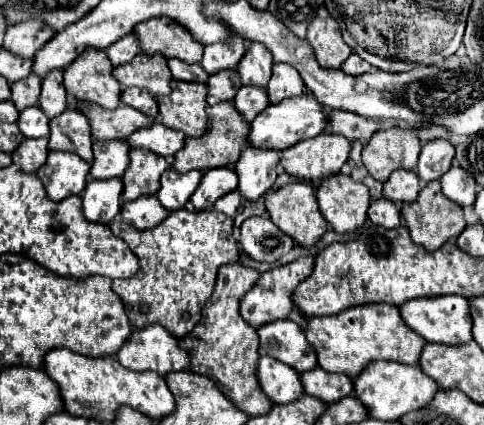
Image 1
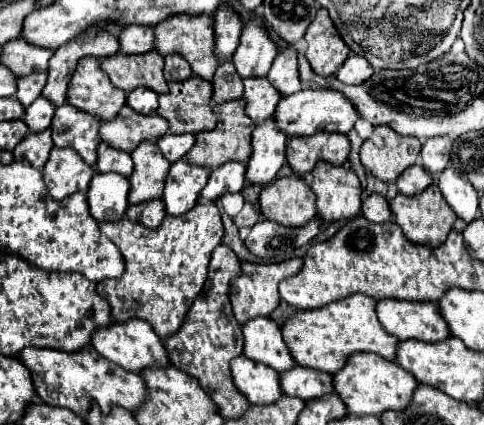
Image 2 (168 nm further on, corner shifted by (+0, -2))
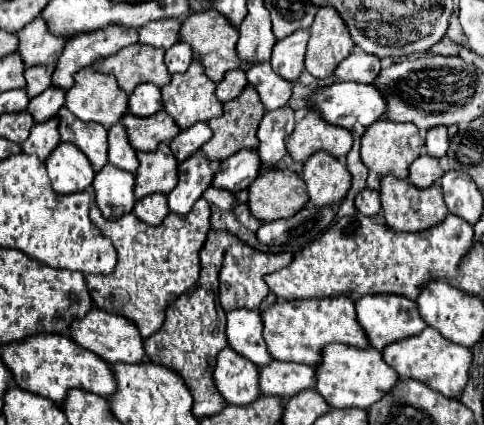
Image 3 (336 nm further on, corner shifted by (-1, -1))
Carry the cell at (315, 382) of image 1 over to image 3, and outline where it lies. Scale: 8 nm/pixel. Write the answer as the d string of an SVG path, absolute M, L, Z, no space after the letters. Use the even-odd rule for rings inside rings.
M272 361L260 371L260 389L264 395L292 397L316 383L316 369L300 363Z

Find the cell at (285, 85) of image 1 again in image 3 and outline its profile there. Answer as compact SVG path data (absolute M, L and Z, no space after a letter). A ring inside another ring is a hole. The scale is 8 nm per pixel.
M294 31L286 39L280 39L272 49L272 67L274 71L290 81L296 83L302 69L304 69L304 51L308 43L308 31Z

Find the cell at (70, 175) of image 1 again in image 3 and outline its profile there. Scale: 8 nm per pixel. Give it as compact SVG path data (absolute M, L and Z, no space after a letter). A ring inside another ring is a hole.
M60 143L46 159L46 169L52 189L64 195L86 191L96 175L86 155L72 143Z

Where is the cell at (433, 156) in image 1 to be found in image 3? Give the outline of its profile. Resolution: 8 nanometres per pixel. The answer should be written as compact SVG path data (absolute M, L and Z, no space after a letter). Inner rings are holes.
M434 127L426 133L426 151L428 155L440 159L446 155L448 151L448 143L450 143L450 137L456 133L456 127Z

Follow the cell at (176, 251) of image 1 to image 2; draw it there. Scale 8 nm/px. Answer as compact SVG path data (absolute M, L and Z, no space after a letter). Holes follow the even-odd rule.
M199 202L187 214L167 216L155 230L135 224L129 218L119 222L99 222L99 228L113 240L125 258L125 272L121 278L101 280L97 284L97 292L111 306L113 320L125 322L131 318L141 318L151 324L159 338L177 332L185 320L189 304L193 304L193 300L201 294L209 256L223 238L223 224L217 206L213 202Z

